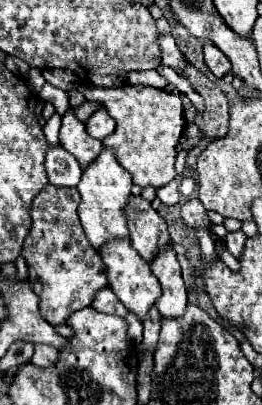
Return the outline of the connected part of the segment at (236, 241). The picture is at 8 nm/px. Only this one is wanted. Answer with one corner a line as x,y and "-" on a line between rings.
236,231
236,233
228,233
228,235
226,235
226,239
224,239
224,243
226,243
228,251
230,251
230,253
232,253
236,259
240,259
240,257
242,257
242,251
244,251
246,235
244,235
242,231

